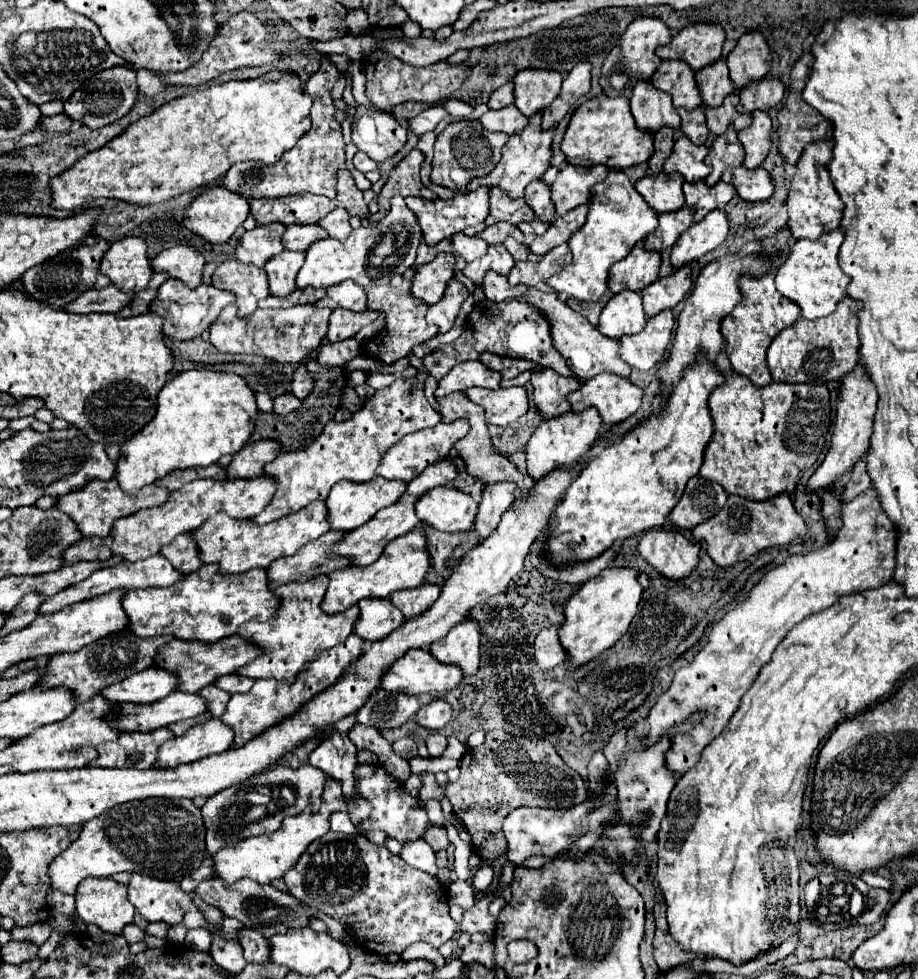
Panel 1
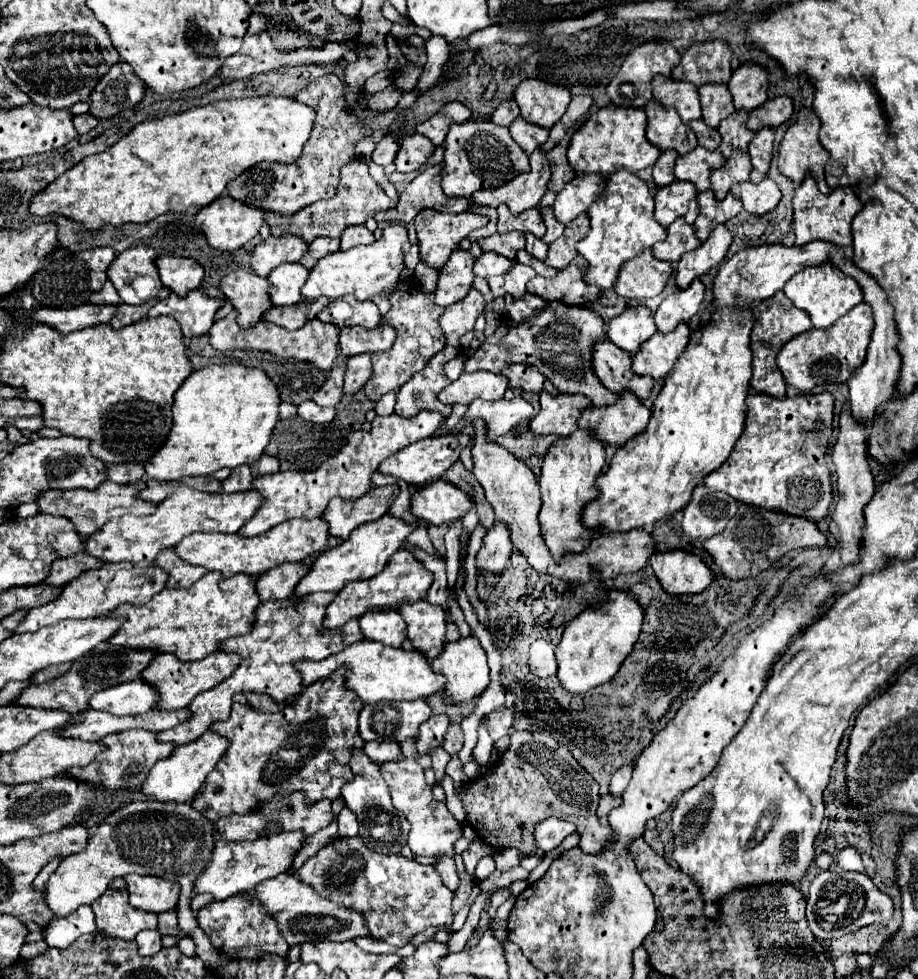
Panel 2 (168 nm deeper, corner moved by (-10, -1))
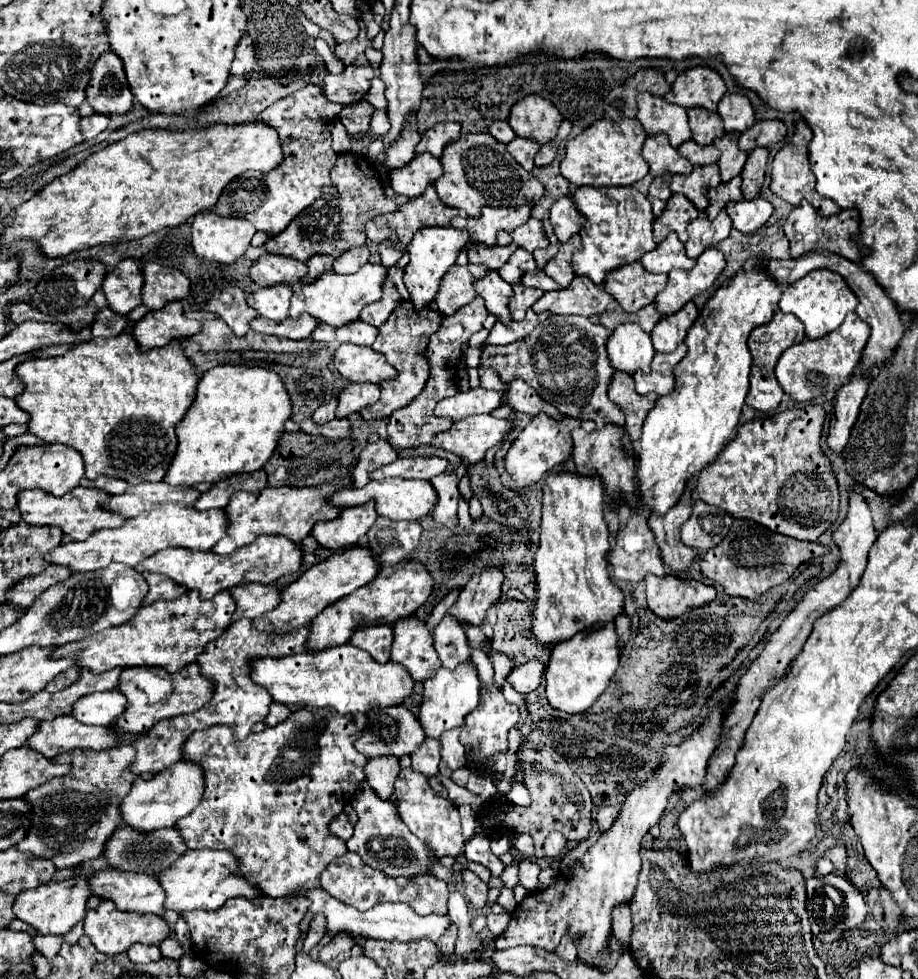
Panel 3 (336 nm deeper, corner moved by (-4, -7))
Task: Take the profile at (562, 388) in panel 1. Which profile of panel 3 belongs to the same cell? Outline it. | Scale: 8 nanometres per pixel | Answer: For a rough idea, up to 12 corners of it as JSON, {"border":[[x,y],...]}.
{"border":[[540,412],[518,434],[504,468],[520,488],[572,454],[576,418]]}

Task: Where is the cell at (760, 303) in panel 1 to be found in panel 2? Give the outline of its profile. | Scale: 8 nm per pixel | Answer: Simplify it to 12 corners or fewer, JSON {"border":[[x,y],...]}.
{"border":[[784,292],[754,304],[750,386],[782,398],[776,354],[812,328]]}

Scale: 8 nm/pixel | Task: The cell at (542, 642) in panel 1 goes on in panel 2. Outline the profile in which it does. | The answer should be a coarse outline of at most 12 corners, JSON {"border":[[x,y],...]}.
{"border":[[548,640],[530,646],[528,666],[538,678],[556,674],[556,646]]}

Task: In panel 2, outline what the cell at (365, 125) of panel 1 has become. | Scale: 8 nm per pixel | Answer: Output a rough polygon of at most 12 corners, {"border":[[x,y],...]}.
{"border":[[426,136],[398,140],[396,172],[414,172],[432,154]]}

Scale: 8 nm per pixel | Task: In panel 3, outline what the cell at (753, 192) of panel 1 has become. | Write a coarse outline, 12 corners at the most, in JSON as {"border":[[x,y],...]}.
{"border":[[762,196],[730,202],[726,212],[742,234],[754,234],[772,216]]}

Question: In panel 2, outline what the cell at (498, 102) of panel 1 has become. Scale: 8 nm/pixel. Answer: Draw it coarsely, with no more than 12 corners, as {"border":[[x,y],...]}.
{"border":[[508,98],[490,120],[508,126],[518,116],[518,104]]}

